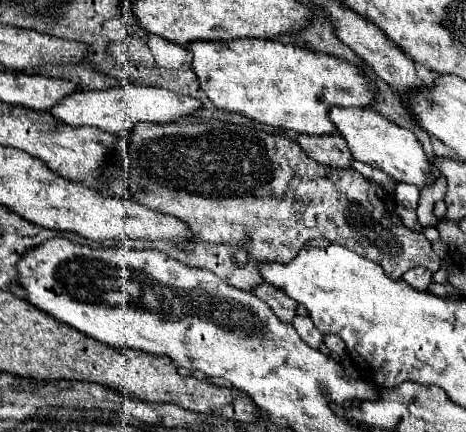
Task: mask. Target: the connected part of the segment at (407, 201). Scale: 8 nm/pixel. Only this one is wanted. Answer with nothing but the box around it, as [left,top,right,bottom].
[395,184,419,208]

